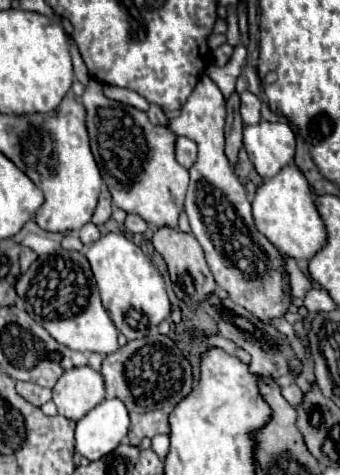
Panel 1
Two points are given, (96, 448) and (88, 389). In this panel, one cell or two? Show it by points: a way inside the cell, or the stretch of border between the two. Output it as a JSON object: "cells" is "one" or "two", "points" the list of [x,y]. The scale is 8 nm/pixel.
{"cells":"two","points":[[76,422],[106,398]]}

